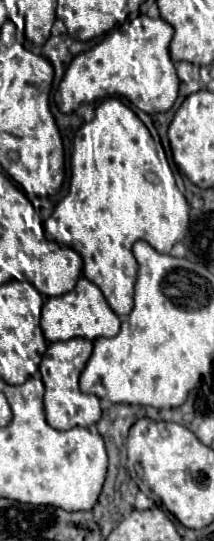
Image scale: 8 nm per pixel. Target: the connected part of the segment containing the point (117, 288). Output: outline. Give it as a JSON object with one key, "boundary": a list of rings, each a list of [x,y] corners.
{"boundary":[[[117,98],[104,99],[96,109],[94,119],[78,129],[70,165],[72,175],[68,195],[55,206],[50,218],[44,222],[45,237],[82,255],[84,277],[98,285],[114,313],[120,319],[126,319],[134,303],[134,284],[138,269],[132,255],[132,245],[142,239],[156,251],[168,253],[174,243],[184,239],[189,230],[190,205],[176,187],[171,166],[164,168],[164,163],[160,165],[154,139],[146,125],[130,107],[126,107]]]}

